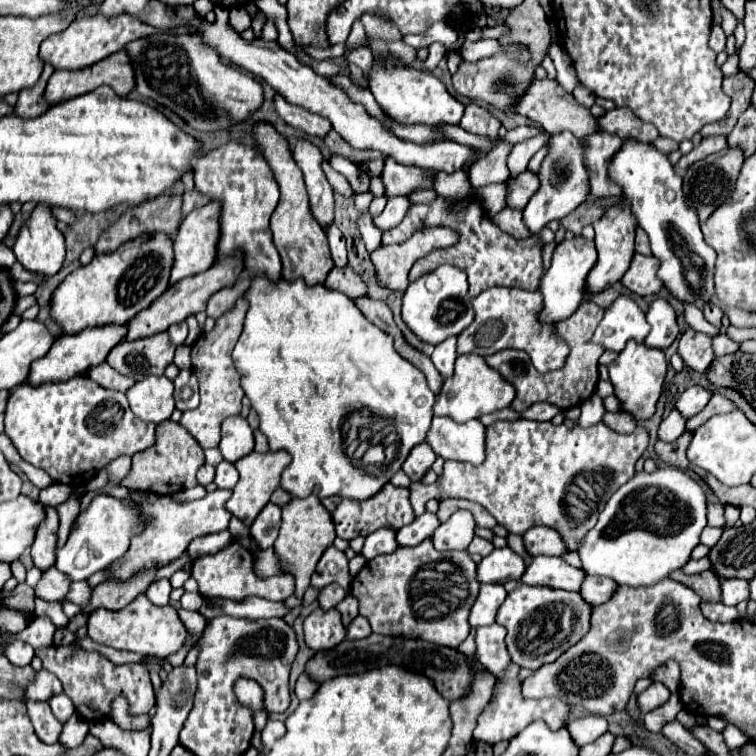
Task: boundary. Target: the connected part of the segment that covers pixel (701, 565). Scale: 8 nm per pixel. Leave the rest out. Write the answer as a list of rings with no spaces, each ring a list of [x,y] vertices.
[[[690,558],[686,562],[686,566],[680,568],[684,574],[698,574],[698,572],[704,572],[704,570],[710,570],[710,560],[708,558],[702,558],[702,560],[694,560]]]

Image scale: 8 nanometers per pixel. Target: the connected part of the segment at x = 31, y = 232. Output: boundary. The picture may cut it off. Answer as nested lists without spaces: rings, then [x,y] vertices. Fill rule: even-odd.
[[[36,204],[36,208],[32,210],[30,218],[22,224],[22,228],[18,230],[16,242],[14,242],[14,254],[16,260],[30,272],[38,272],[44,276],[54,276],[64,262],[64,254],[66,254],[66,246],[64,246],[64,234],[58,230],[56,226],[56,218],[52,214],[52,208],[46,204]]]

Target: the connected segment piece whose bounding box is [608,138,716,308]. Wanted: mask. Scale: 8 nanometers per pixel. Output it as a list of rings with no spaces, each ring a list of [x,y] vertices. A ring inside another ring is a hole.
[[[636,138],[622,140],[618,152],[608,160],[608,176],[614,180],[630,202],[630,210],[638,226],[648,234],[652,244],[652,254],[660,258],[658,278],[664,286],[680,300],[702,308],[710,296],[714,296],[714,250],[704,242],[696,210],[688,208],[682,192],[682,178],[676,174],[674,166],[668,162],[666,154],[656,150],[648,142]],[[696,268],[700,280],[696,288],[688,282],[688,270]]]

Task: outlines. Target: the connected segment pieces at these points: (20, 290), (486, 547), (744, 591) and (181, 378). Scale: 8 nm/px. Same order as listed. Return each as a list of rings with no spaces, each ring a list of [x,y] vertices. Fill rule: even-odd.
[[[14,281],[14,289],[18,297],[32,295],[36,292],[38,285],[35,282]]]
[[[476,536],[476,538],[470,542],[470,546],[468,546],[468,552],[470,552],[470,554],[480,554],[480,556],[488,556],[492,550],[494,550],[494,544],[492,544],[490,540],[480,538],[480,536]]]
[[[730,578],[722,580],[722,602],[726,606],[736,606],[742,600],[748,600],[750,584],[744,578]]]
[[[184,368],[174,380],[174,396],[176,396],[176,408],[184,412],[188,409],[196,408],[199,404],[198,380],[192,370]]]

